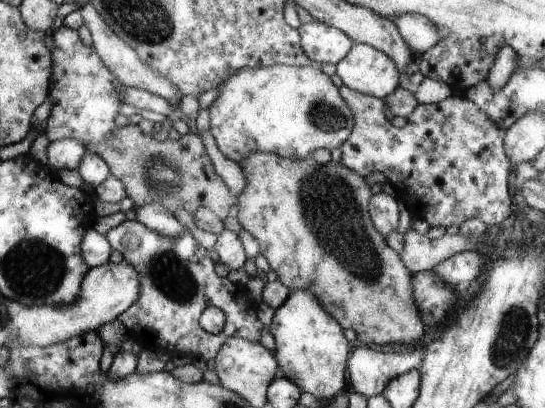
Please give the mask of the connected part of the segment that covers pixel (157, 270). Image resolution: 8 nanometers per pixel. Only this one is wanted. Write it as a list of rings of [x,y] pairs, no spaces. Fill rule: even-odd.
[[[125,220],[109,230],[106,238],[113,249],[121,252],[124,260],[136,268],[140,276],[140,297],[117,320],[123,323],[129,336],[140,341],[145,348],[164,348],[173,356],[188,355],[192,359],[203,357],[206,362],[209,362],[210,359],[216,357],[219,348],[233,336],[260,342],[259,333],[263,325],[259,323],[259,317],[257,317],[257,305],[247,297],[247,291],[243,285],[231,283],[228,278],[221,279],[215,273],[215,263],[209,255],[199,257],[201,255],[199,243],[193,239],[188,229],[177,237],[166,236],[152,228],[145,227],[137,220]],[[211,305],[223,311],[226,317],[223,331],[218,335],[210,334],[199,326],[199,316],[205,308]]]

